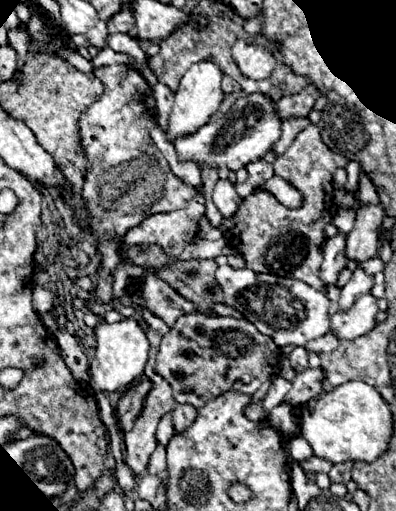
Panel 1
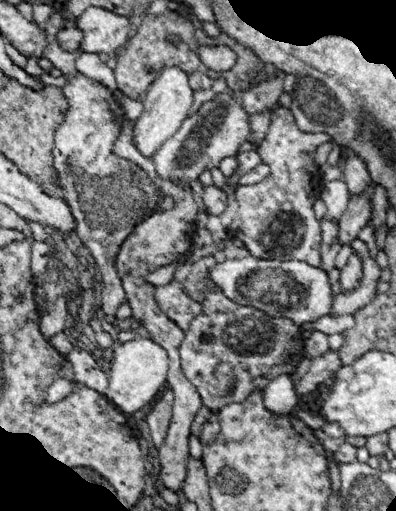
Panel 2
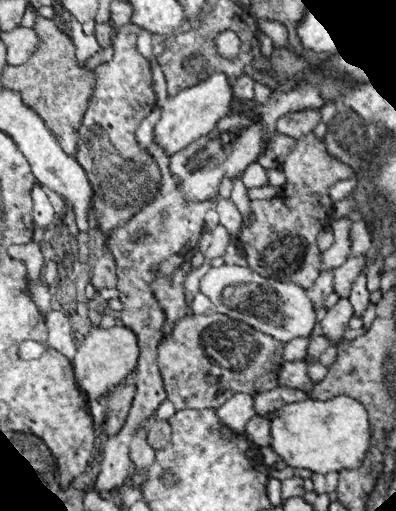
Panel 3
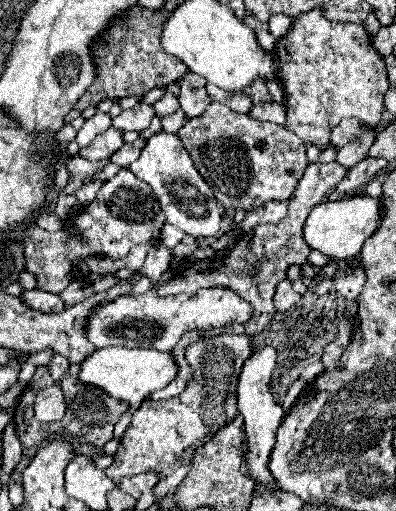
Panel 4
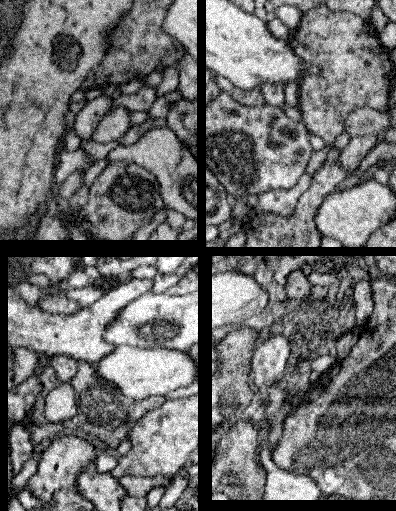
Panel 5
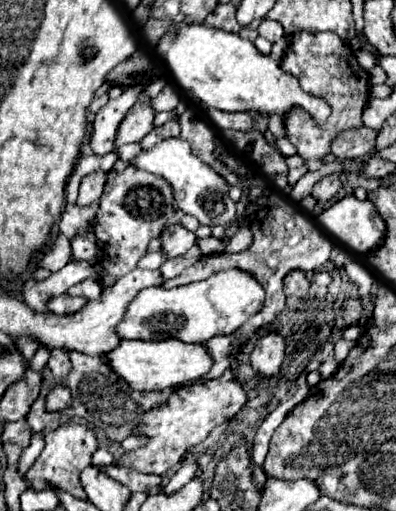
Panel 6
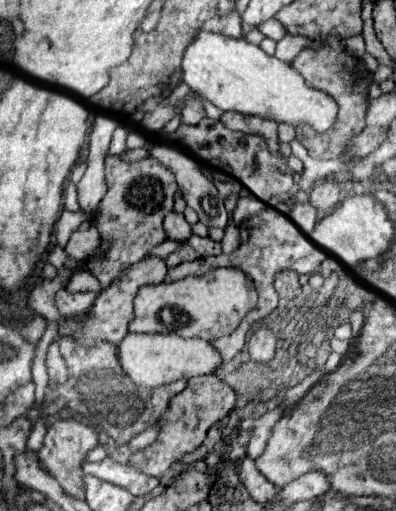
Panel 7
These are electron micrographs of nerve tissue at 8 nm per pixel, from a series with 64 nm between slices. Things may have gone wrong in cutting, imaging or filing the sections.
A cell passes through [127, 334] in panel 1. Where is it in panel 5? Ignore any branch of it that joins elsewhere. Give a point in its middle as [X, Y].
[351, 216]

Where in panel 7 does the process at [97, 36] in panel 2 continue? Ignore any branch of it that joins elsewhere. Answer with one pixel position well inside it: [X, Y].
[111, 502]

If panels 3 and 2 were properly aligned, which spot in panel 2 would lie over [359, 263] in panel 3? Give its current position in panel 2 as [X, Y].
[356, 222]

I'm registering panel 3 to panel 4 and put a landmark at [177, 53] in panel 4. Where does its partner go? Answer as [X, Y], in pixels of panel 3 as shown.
[337, 404]

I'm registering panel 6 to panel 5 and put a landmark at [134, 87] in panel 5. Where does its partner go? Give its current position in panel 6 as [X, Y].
[153, 88]

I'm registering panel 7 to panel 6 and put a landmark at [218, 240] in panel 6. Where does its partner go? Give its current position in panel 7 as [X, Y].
[213, 240]

